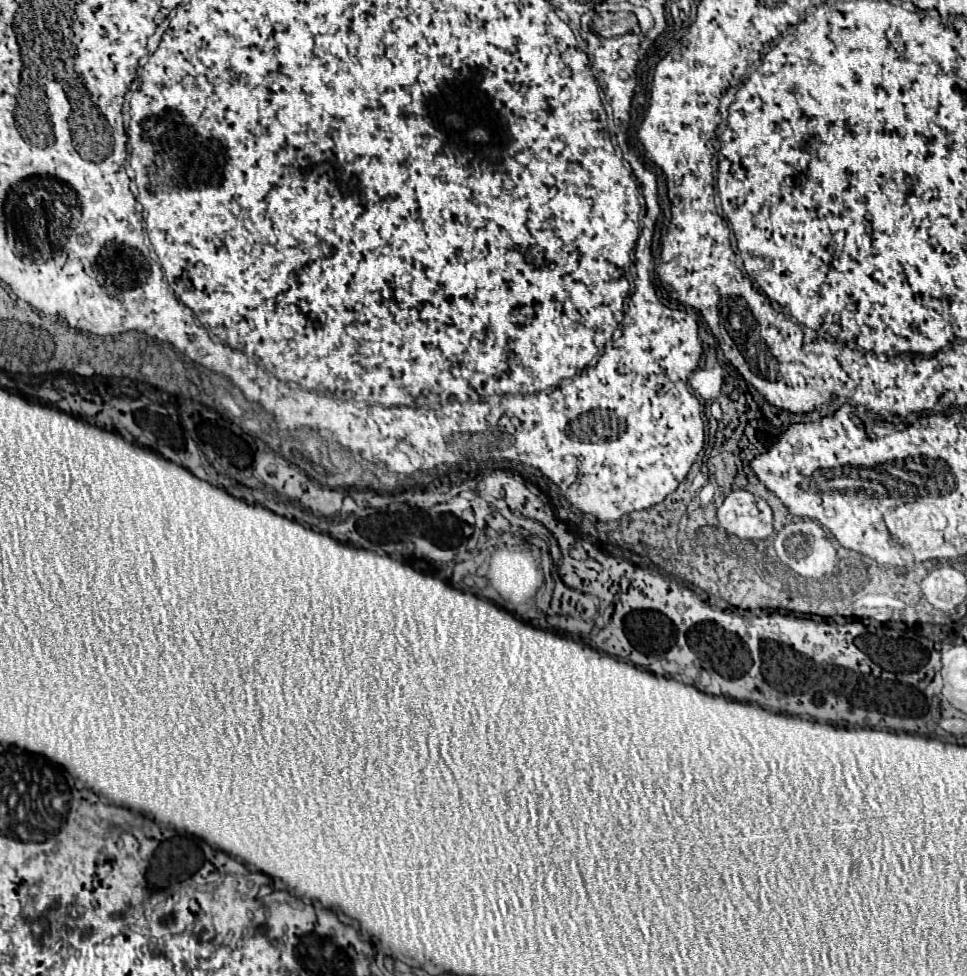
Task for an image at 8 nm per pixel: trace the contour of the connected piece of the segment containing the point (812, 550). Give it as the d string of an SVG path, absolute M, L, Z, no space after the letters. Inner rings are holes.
M797 520L797 522L785 524L775 536L775 552L783 564L787 564L791 570L795 570L803 578L819 580L819 578L835 572L837 552L833 548L833 542L827 536L825 528L819 526L819 522L815 522L815 520Z

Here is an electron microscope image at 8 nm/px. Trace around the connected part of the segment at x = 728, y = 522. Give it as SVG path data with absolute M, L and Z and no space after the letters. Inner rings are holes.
M733 490L717 510L717 518L729 534L745 540L761 540L773 532L769 504L747 490Z

